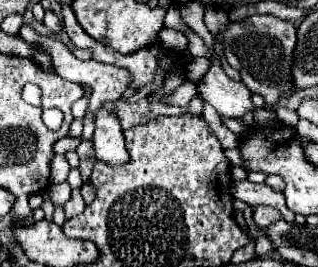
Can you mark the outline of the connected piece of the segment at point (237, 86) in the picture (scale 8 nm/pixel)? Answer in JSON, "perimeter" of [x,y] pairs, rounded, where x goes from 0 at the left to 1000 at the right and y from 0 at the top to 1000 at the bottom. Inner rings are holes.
{"perimeter":[[[664,217],[664,255],[638,307],[619,315],[632,367],[645,367],[689,427],[720,442],[758,442],[777,412],[796,412],[789,345],[745,300],[726,300],[682,217]]]}

